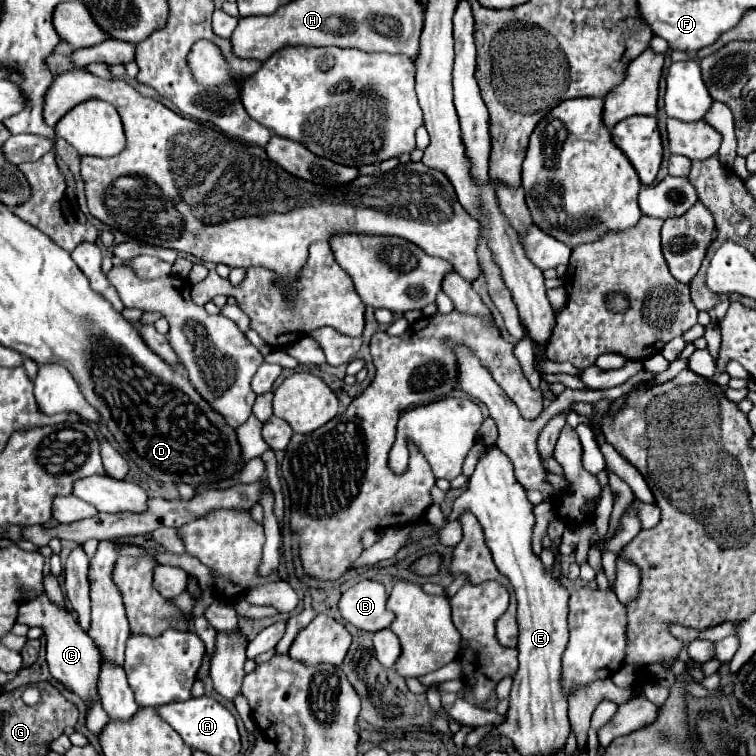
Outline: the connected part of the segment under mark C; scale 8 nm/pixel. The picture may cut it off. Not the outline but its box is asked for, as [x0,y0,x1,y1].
[18,597,100,711]

